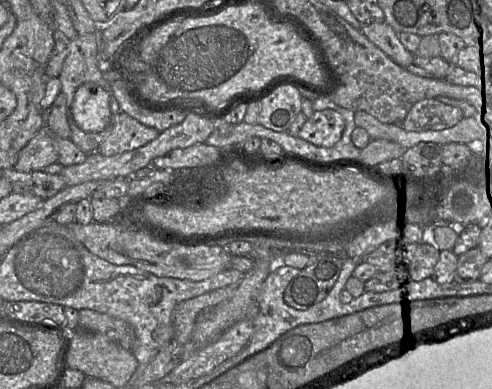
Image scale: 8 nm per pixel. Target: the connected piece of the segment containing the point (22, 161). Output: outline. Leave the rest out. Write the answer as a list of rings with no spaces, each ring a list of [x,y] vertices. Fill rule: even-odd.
[[[44,125],[27,145],[18,152],[14,169],[19,172],[43,170],[46,166],[58,162],[58,157],[54,135]]]

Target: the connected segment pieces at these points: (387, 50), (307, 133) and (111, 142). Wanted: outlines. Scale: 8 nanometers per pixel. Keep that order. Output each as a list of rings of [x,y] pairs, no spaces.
[[[386,22],[363,26],[362,33],[393,62],[403,68],[413,64],[414,54],[400,42],[398,33]]]
[[[335,110],[315,111],[298,133],[298,137],[319,147],[332,147],[342,137],[344,117]]]
[[[120,112],[112,132],[99,145],[96,152],[113,156],[146,145],[160,134],[156,128],[146,126],[125,112]]]

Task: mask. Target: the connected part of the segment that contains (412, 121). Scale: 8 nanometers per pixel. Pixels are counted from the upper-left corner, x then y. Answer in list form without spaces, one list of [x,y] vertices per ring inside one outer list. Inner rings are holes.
[[[423,99],[415,103],[400,125],[406,131],[441,131],[451,128],[464,118],[458,107],[438,99]]]

